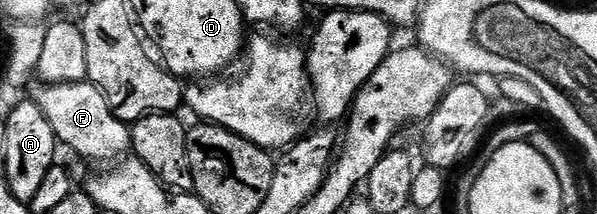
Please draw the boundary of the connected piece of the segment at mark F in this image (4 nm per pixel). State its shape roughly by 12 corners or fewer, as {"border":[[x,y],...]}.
{"border":[[37,82],[31,102],[57,140],[92,163],[129,154],[93,83]]}

